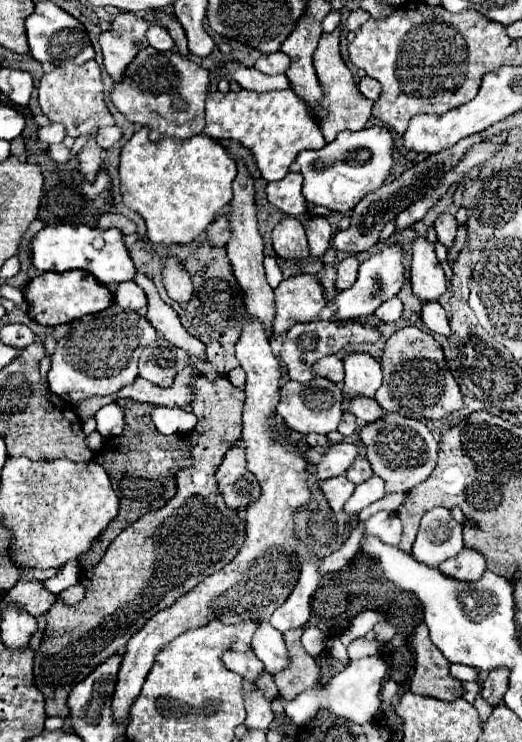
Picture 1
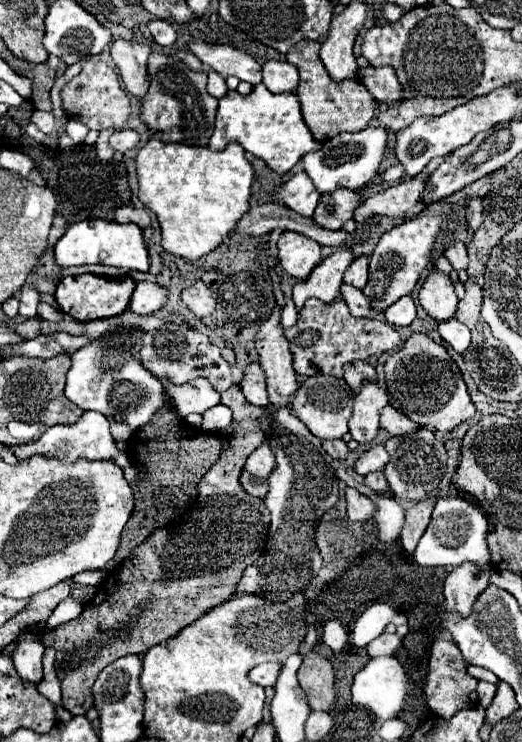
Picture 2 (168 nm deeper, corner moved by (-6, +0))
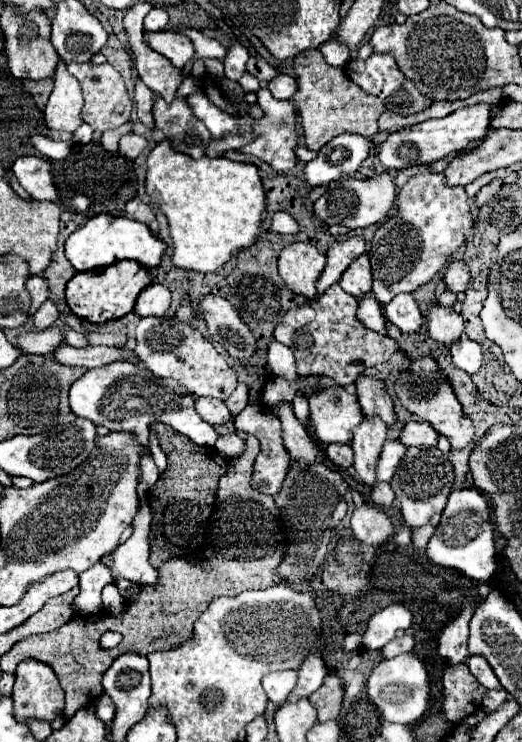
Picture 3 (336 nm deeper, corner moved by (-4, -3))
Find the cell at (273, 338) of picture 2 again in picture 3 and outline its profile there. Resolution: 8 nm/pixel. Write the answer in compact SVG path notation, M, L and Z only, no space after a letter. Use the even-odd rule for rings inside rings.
M281 403L277 407L277 415L281 421L281 431L283 431L283 443L285 449L289 451L291 459L299 459L303 463L311 463L317 459L317 449L315 441L309 437L307 429L295 419L293 405Z

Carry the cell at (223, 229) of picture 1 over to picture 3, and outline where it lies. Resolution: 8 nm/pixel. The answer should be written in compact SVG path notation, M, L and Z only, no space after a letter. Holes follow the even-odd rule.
M279 211L279 213L273 215L271 229L277 231L277 233L299 233L297 221L289 213L285 213L285 211Z

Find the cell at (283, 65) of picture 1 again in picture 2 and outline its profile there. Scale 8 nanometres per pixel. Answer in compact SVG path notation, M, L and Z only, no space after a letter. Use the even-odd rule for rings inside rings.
M269 60L263 64L263 84L273 92L273 94L283 94L283 92L295 92L299 86L299 74L297 68L289 62L277 62Z

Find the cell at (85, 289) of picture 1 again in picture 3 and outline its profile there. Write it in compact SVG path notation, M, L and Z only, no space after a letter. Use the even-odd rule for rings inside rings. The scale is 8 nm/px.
M121 261L121 263L109 265L109 267L97 267L93 271L77 273L67 283L65 299L67 299L71 313L77 315L79 319L85 319L91 323L105 323L105 321L119 319L119 317L127 315L129 311L133 311L137 295L149 283L151 283L151 279L149 279L145 267L141 267L139 263L133 263L133 261Z

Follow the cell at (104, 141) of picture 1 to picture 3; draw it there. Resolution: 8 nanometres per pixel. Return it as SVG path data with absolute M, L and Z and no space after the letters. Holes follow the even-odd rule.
M127 133L125 137L121 137L119 141L119 153L129 157L129 159L135 159L137 155L141 155L141 151L147 147L145 143L147 139L141 137L141 135L135 135L135 133Z

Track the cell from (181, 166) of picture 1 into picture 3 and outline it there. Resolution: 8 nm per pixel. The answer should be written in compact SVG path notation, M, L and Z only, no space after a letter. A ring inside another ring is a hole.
M165 139L147 155L145 189L163 215L169 219L173 241L171 263L201 273L217 271L229 255L253 245L265 211L265 191L257 165L237 163L225 157L191 159L179 153Z

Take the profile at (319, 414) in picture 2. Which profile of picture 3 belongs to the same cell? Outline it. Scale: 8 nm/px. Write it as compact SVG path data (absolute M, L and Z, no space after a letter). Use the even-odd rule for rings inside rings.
M333 385L309 397L309 421L321 443L349 443L351 429L363 419L355 393Z

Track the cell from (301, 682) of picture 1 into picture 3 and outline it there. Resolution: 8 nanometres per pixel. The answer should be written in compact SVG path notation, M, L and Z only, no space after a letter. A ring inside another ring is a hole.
M327 675L323 679L323 685L309 695L311 705L317 709L319 721L337 719L341 711L341 699L343 699L343 683L337 675Z

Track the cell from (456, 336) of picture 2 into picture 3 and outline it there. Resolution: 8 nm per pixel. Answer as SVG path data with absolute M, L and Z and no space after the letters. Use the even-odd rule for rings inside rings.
M459 339L455 345L449 347L449 353L453 357L455 367L467 371L469 375L475 373L481 367L483 361L483 349L477 341L471 339Z

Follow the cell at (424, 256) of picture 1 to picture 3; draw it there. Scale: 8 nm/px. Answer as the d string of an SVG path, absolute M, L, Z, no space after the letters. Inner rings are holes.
M433 303L429 305L425 319L429 335L447 347L455 343L463 333L463 317L453 307L443 307L439 303Z

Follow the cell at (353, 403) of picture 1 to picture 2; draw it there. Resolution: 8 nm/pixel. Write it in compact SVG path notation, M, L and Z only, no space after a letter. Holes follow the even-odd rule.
M385 406L381 412L381 428L385 428L391 436L401 436L401 434L411 434L413 430L419 430L421 426L409 420L405 414L395 410L393 406Z

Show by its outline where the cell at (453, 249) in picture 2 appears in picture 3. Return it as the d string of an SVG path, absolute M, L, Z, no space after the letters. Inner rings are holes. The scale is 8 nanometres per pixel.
M451 261L443 279L449 289L453 289L455 293L461 293L467 289L467 283L469 283L469 267L463 261Z

